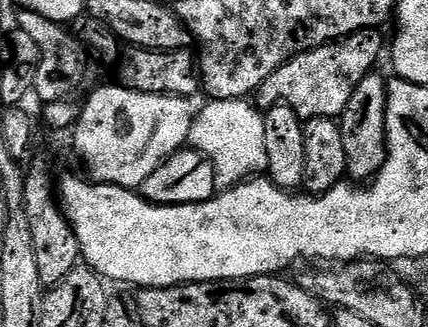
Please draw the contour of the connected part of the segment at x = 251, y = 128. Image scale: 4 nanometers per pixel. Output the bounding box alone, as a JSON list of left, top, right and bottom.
[188,98,269,187]

